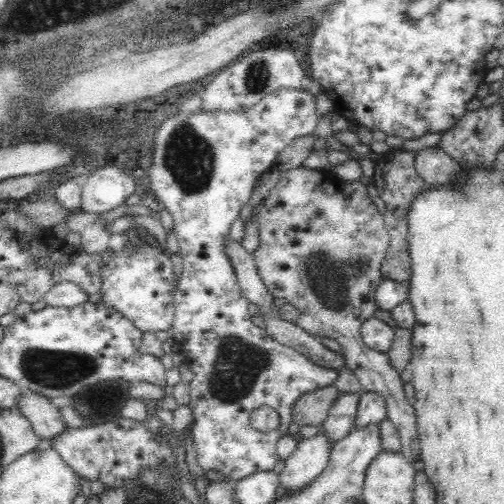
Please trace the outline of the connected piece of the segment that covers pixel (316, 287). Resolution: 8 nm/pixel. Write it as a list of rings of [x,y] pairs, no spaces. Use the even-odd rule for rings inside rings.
[[[302,166],[281,171],[278,182],[270,190],[259,208],[259,244],[252,252],[258,274],[273,298],[284,298],[294,306],[297,319],[293,322],[310,336],[337,340],[344,348],[345,363],[356,374],[363,391],[375,392],[386,401],[387,417],[398,429],[401,453],[417,471],[424,471],[415,410],[404,395],[400,374],[394,370],[387,353],[368,348],[361,337],[361,324],[373,316],[376,308],[376,290],[383,279],[380,267],[389,245],[383,215],[360,180],[338,178],[331,169],[308,169]]]

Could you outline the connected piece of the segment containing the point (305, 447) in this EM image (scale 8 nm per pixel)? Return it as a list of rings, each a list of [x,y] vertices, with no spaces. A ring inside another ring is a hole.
[[[318,427],[316,433],[311,437],[304,438],[297,442],[297,447],[294,452],[285,460],[285,467],[279,474],[279,484],[283,484],[286,491],[292,489],[297,491],[299,488],[306,486],[309,482],[312,482],[319,472],[327,465],[332,450],[332,439],[326,435],[324,427]]]

